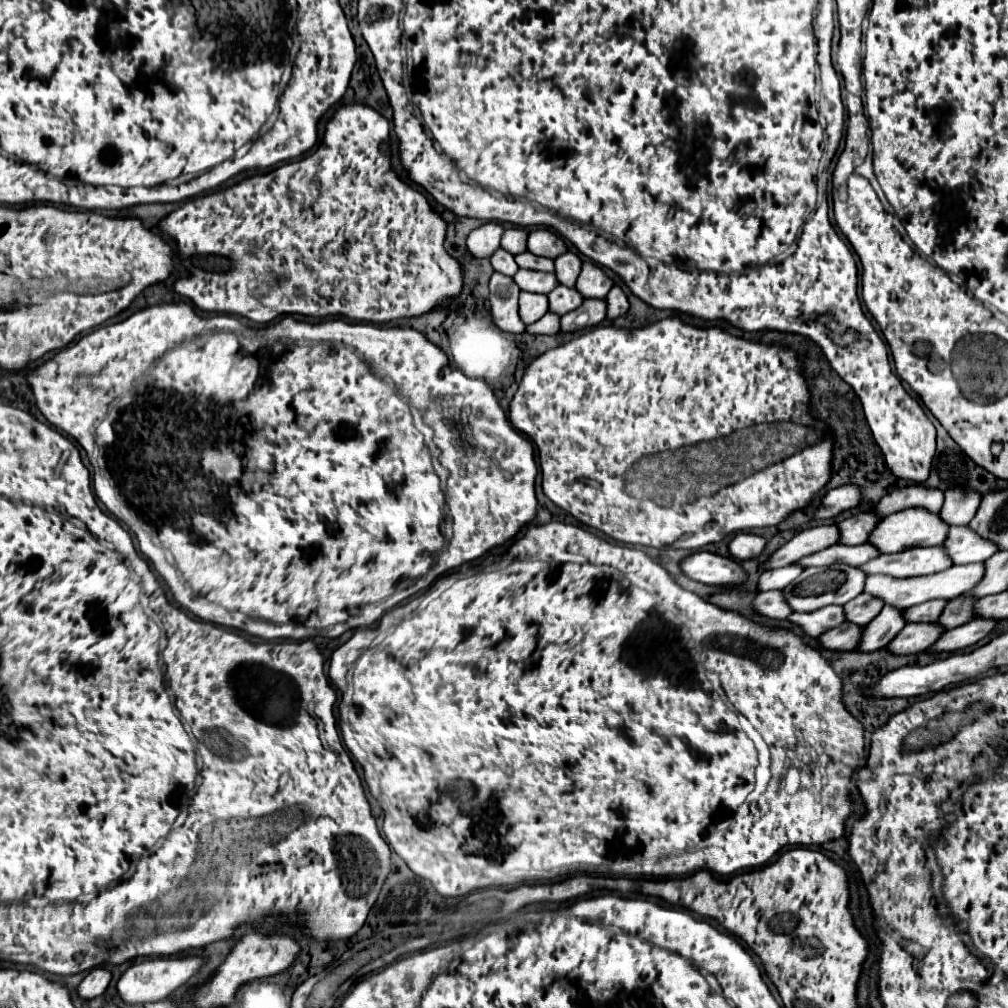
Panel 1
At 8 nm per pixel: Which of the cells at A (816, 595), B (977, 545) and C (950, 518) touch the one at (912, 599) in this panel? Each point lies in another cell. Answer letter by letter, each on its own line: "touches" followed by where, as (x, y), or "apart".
A: touches (863, 584)
B: touches (968, 563)
C: apart

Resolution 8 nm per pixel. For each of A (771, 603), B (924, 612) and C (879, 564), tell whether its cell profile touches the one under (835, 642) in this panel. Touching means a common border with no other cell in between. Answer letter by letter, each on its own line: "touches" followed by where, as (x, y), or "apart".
A: apart
B: apart
C: apart

